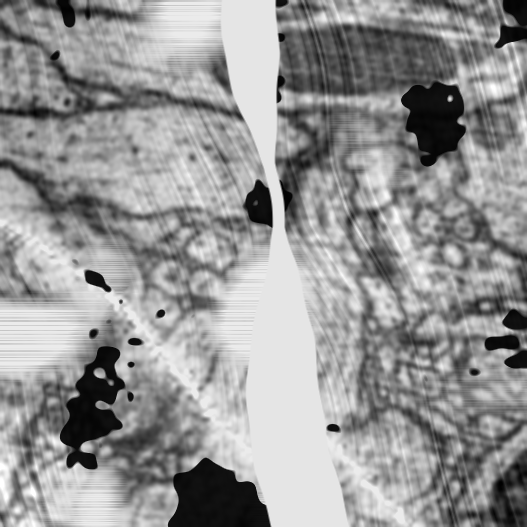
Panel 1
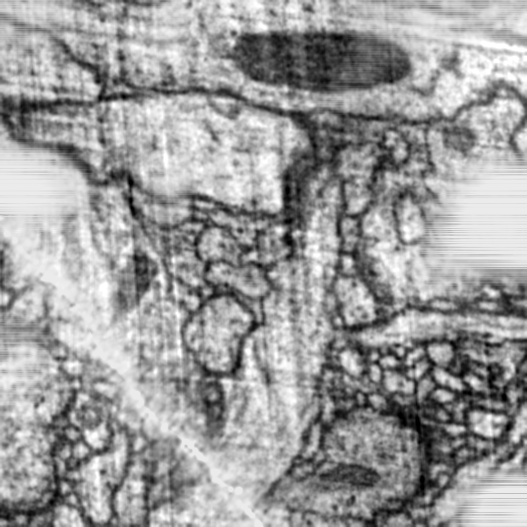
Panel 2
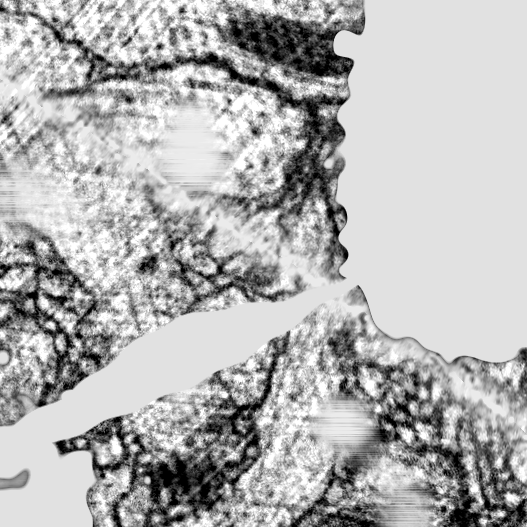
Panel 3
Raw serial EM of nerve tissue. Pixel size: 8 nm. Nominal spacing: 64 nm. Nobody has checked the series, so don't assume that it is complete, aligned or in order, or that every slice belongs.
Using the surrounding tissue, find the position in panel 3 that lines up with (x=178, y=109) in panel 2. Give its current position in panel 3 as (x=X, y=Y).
(x=164, y=88)

